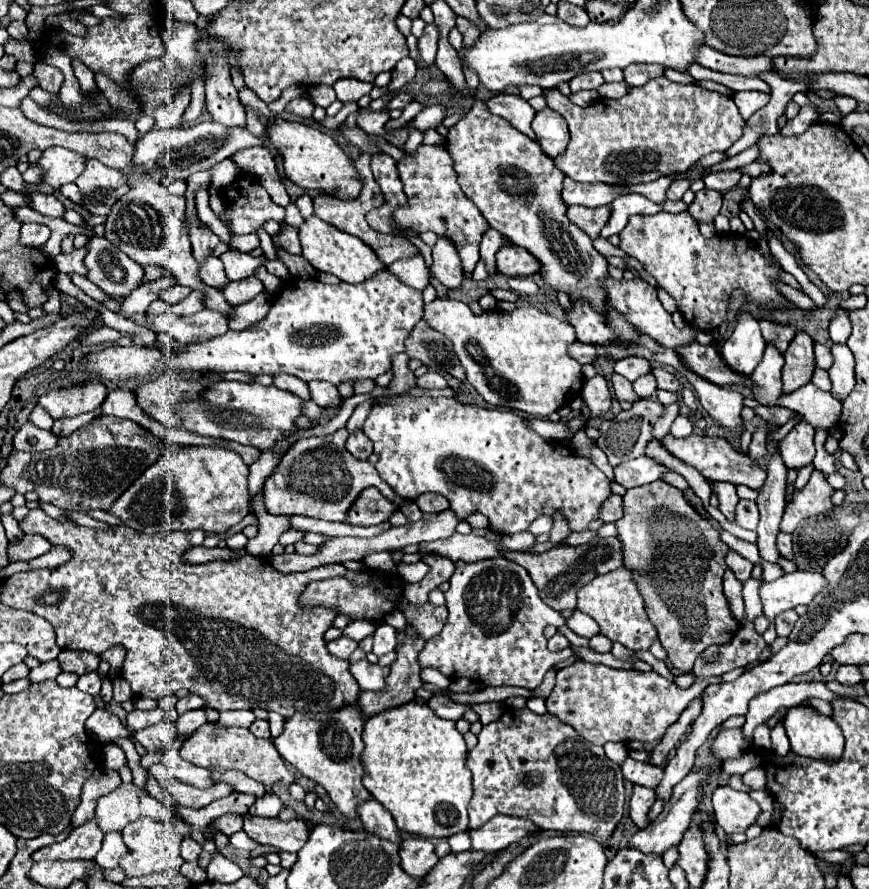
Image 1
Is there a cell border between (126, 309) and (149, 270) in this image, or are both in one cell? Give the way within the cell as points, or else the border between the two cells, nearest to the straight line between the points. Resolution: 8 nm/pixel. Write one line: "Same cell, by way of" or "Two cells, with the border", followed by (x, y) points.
Two cells, with the border (140, 284), (155, 282), (157, 279), (160, 279), (161, 277), (167, 275), (168, 272)

